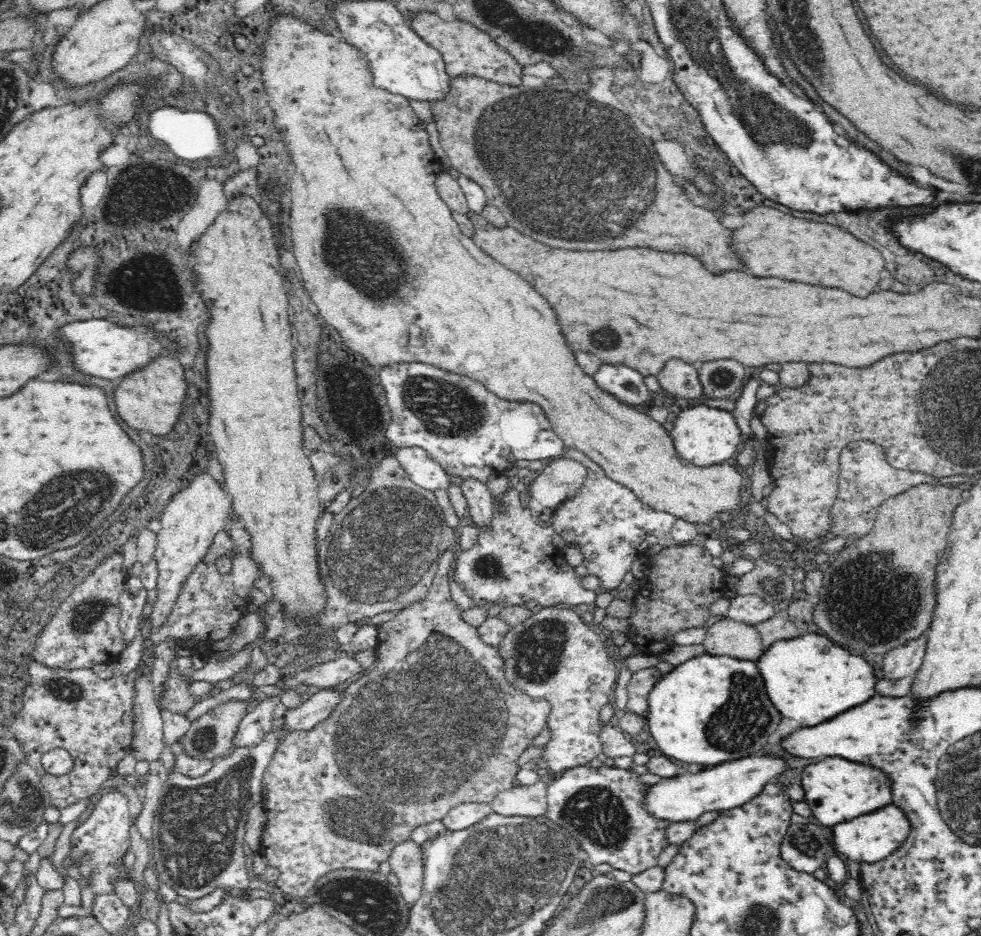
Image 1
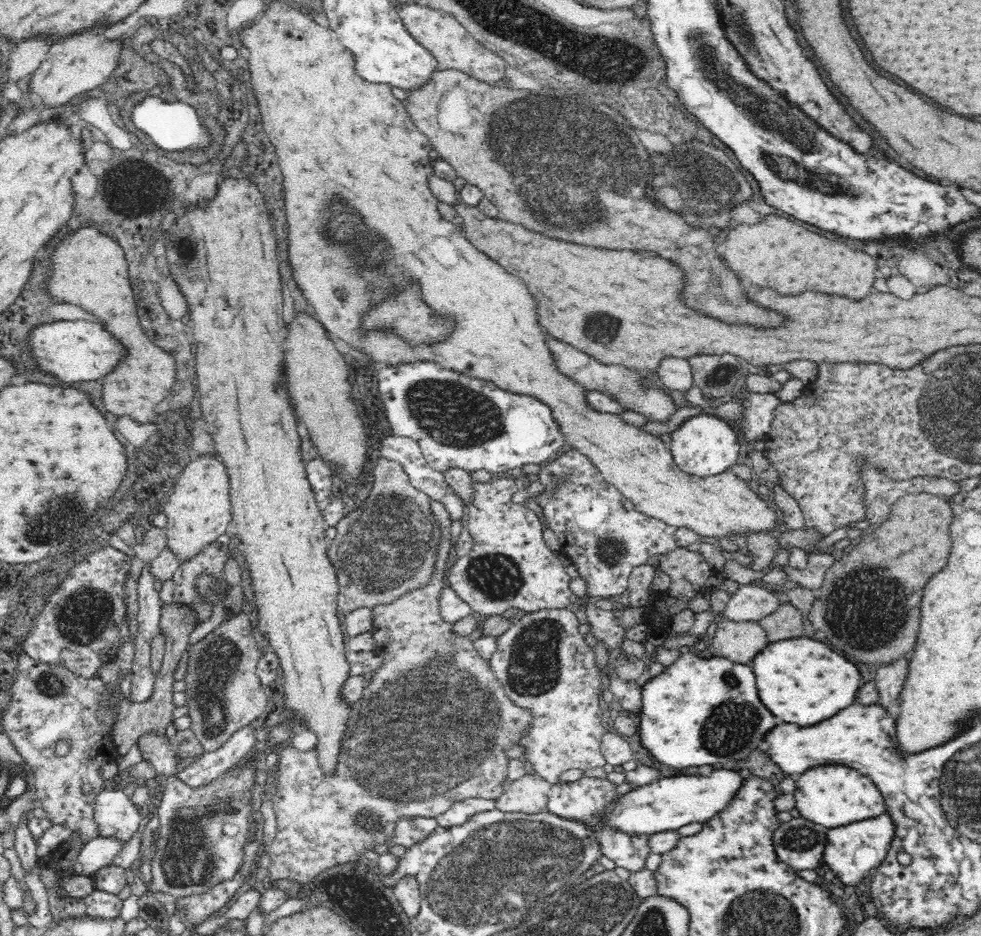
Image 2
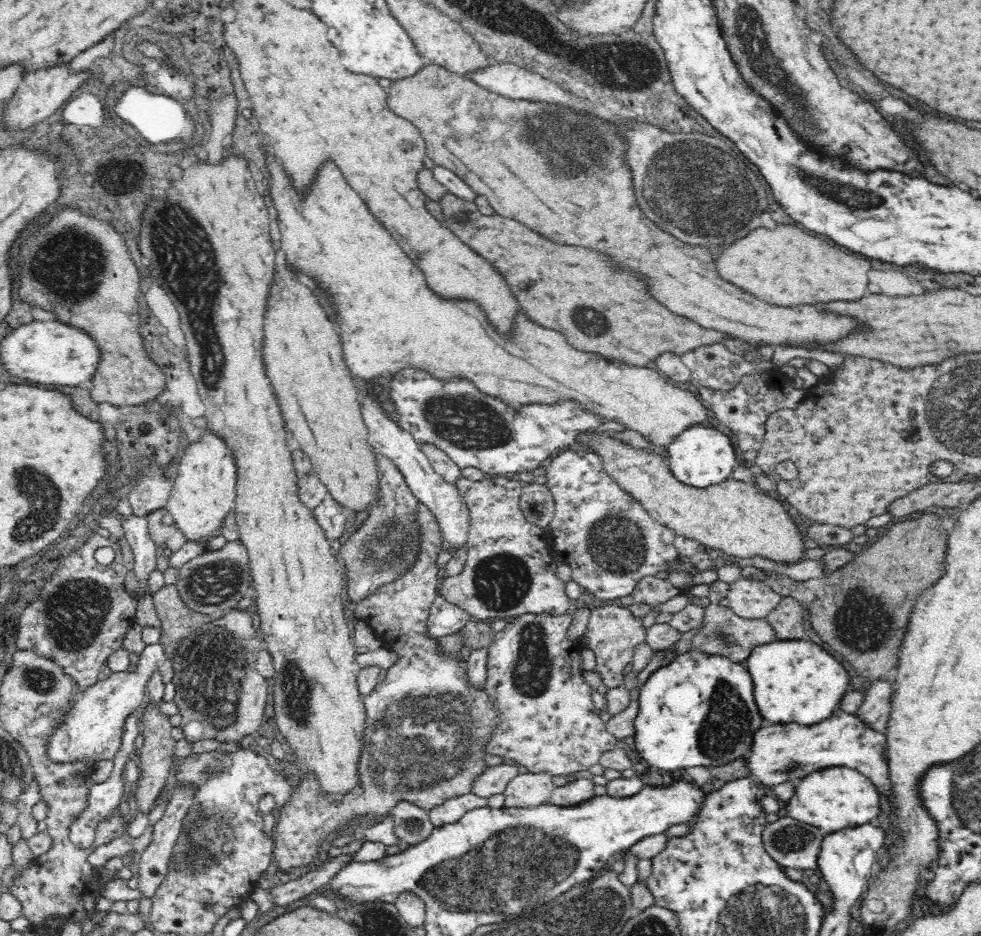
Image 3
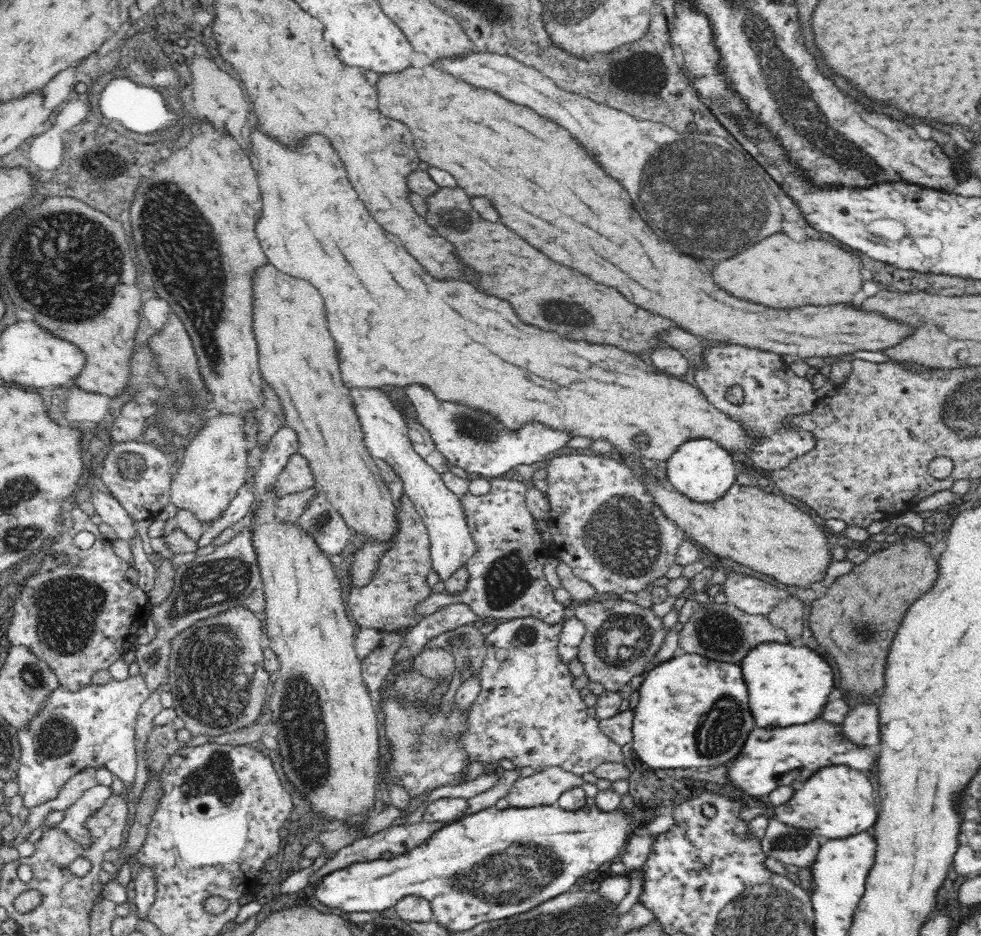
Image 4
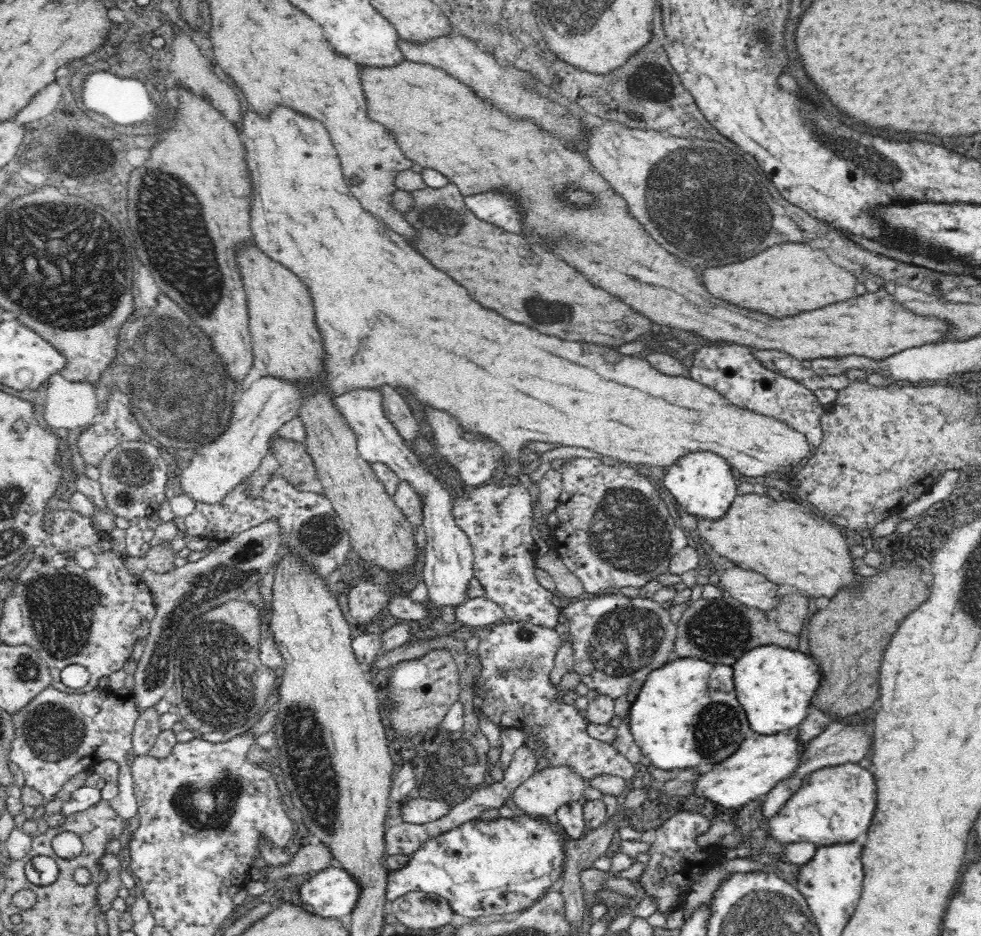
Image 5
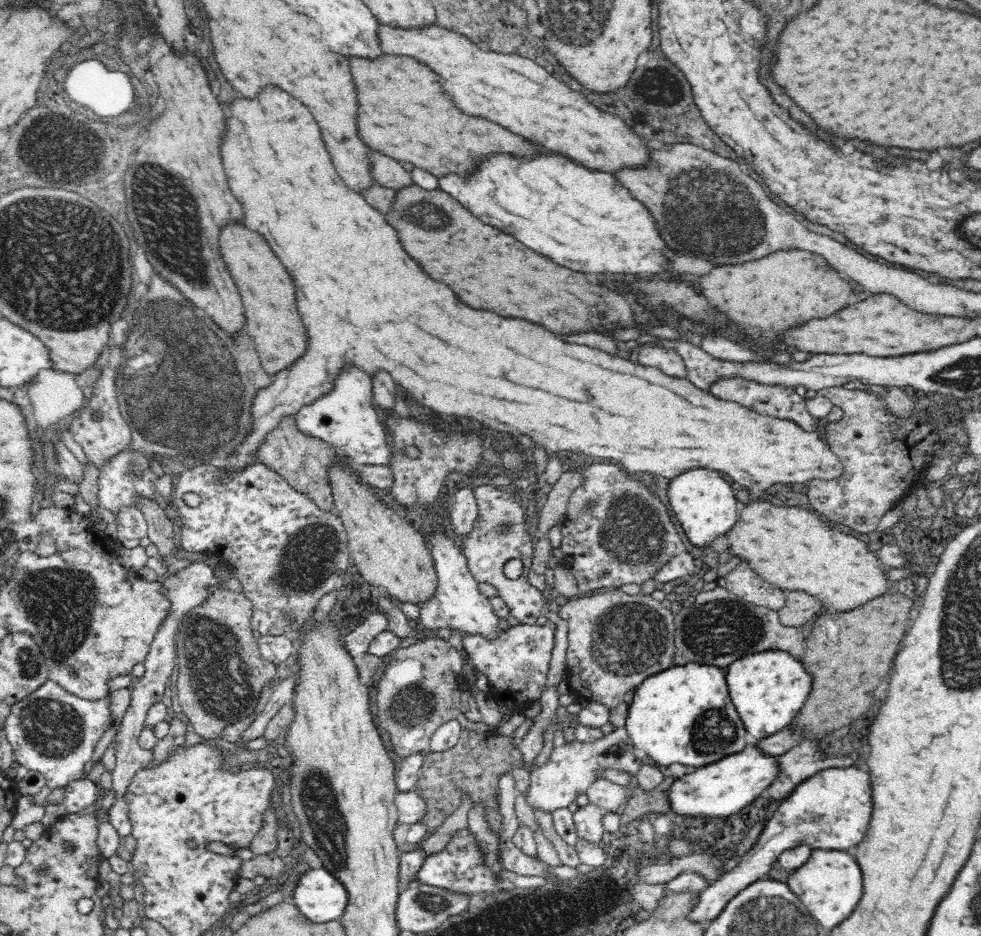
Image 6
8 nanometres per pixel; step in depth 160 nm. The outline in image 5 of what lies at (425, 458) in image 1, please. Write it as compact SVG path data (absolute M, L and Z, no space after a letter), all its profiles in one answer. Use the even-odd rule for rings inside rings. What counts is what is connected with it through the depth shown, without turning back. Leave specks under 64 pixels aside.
M360 390L346 392L335 397L341 414L354 429L360 454L369 463L384 463L400 478L400 481L412 487L412 491L421 500L422 520L427 536L424 556L420 564L420 578L425 582L429 604L435 608L446 605L454 608L466 599L465 588L473 577L474 547L467 532L456 522L452 498L442 486L429 463L416 455L410 444L396 429L396 426L384 413L383 400L379 390Z

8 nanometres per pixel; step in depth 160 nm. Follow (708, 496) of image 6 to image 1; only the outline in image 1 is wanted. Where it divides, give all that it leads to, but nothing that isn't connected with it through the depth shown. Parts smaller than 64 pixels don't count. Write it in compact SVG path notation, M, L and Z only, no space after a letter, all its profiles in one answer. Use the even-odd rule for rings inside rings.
M704 402L698 406L690 405L689 408L680 410L678 418L673 423L674 428L670 430L670 433L674 439L676 451L680 453L680 456L697 465L729 463L738 444L742 441L743 434L740 433L732 412L706 406Z

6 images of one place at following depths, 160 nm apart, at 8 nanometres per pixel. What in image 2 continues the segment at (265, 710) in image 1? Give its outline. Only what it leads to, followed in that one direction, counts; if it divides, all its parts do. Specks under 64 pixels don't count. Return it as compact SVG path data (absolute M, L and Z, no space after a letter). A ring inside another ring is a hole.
M260 723L248 724L236 732L214 752L204 751L192 760L179 777L184 782L197 787L199 784L208 784L214 780L222 771L240 763L247 753L255 747L258 742L256 730Z

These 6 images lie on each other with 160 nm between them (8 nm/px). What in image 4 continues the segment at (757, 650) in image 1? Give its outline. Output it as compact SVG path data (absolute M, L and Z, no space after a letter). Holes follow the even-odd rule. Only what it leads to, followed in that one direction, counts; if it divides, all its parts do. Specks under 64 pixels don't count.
M712 600L705 607L698 606L690 618L688 624L684 624L679 632L679 652L688 654L700 654L712 660L720 662L740 662L748 650L752 650L756 644L772 642L772 640L784 640L784 630L775 625L764 615L746 614L743 610L726 603L716 603Z

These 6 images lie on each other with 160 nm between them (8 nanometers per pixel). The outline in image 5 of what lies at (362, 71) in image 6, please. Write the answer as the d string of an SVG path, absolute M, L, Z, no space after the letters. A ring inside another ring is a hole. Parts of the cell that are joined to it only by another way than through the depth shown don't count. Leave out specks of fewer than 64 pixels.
M404 60L396 68L370 70L364 76L364 90L368 96L368 112L372 120L390 126L398 134L400 146L404 148L404 154L410 160L418 162L423 168L431 168L448 176L450 182L454 183L465 197L482 192L499 192L501 195L510 196L522 214L520 232L526 238L546 246L554 256L562 258L568 266L574 266L578 272L582 272L592 284L608 290L610 294L616 294L628 306L646 314L653 322L698 334L706 340L726 340L750 349L784 352L801 362L817 360L819 357L840 359L846 356L882 361L903 352L904 349L934 342L944 334L944 322L936 318L914 316L910 310L904 310L902 304L894 304L899 301L893 294L884 290L866 292L846 302L836 302L812 312L800 312L796 316L786 318L774 318L764 312L752 312L748 308L716 298L706 290L702 280L698 280L694 268L686 266L678 256L666 252L644 230L644 226L630 216L626 200L618 196L618 192L604 180L581 149L567 144L560 136L556 136L555 132L550 132L530 117L510 116L494 101L478 95L475 89L462 84L444 69L408 60ZM578 190L590 194L592 202L584 206L570 204L570 200L566 200L566 194Z

